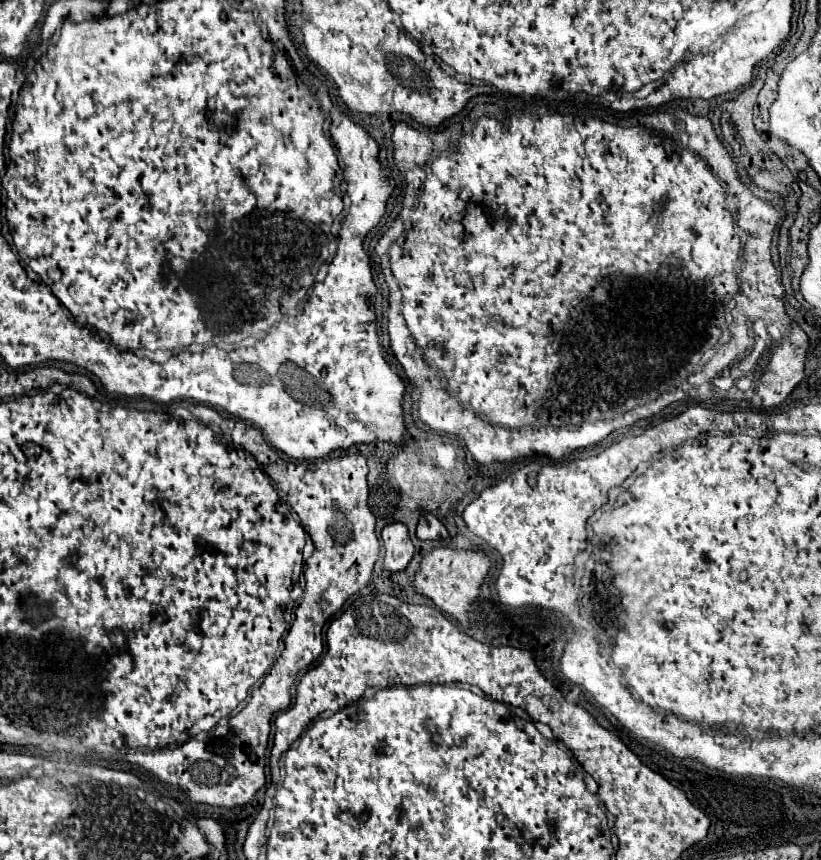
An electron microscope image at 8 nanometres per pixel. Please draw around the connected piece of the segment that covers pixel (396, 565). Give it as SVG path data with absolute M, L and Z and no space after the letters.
M392 523L382 529L382 541L386 547L384 567L390 573L406 569L414 555L414 545L408 537L408 529L402 523Z

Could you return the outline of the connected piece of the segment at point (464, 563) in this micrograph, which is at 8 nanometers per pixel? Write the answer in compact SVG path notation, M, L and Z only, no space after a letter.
M438 547L424 555L420 563L420 571L414 577L414 587L422 595L430 597L440 609L456 617L462 625L470 621L468 613L474 611L472 601L478 597L480 583L490 569L490 561L484 553L470 553L470 551L454 551L450 547Z

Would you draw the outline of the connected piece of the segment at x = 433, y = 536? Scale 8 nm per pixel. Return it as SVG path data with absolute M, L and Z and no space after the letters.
M426 513L426 515L420 517L418 529L416 529L416 537L420 541L440 541L440 539L448 541L450 539L446 527L434 515L430 515L430 513Z

